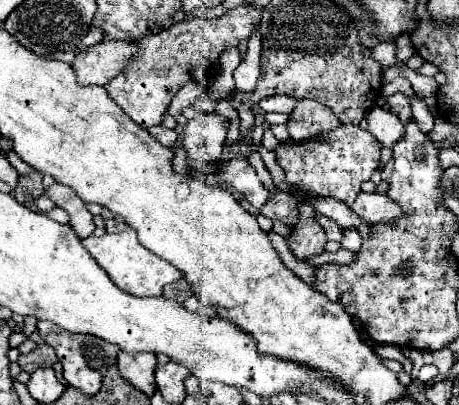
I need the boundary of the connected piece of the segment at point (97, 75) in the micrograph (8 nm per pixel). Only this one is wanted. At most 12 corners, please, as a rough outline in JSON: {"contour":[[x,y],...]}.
{"contour":[[99,42],[77,52],[79,84],[103,86],[123,72],[133,42]]}

